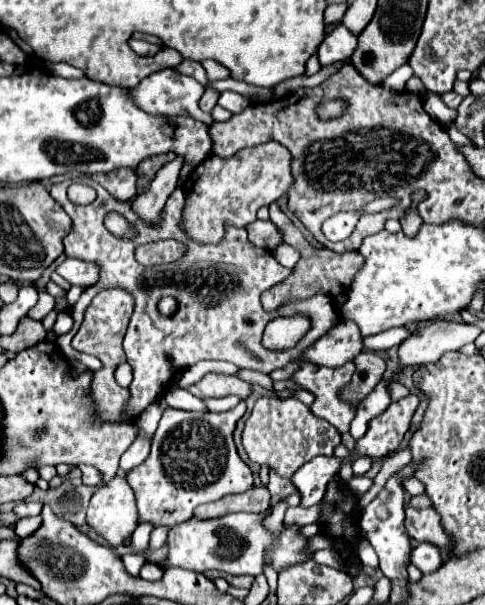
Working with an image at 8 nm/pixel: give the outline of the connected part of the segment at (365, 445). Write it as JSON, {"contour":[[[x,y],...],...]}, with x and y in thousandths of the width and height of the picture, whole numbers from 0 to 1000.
{"contour":[[[841,653],[825,663],[812,663],[796,676],[796,683],[788,683],[779,693],[763,699],[755,719],[738,726],[730,745],[722,745],[718,762],[730,765],[742,755],[775,759],[808,752],[825,739],[862,669],[866,669],[862,653]]]}

